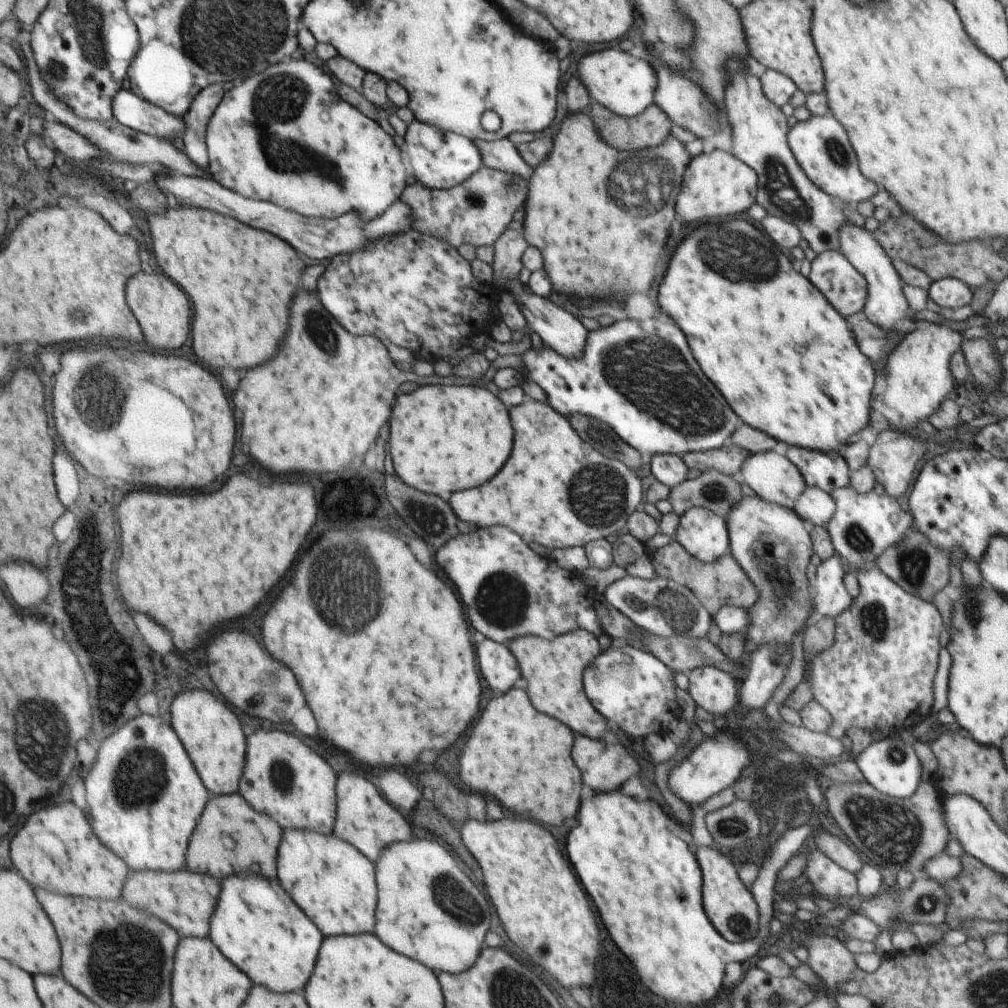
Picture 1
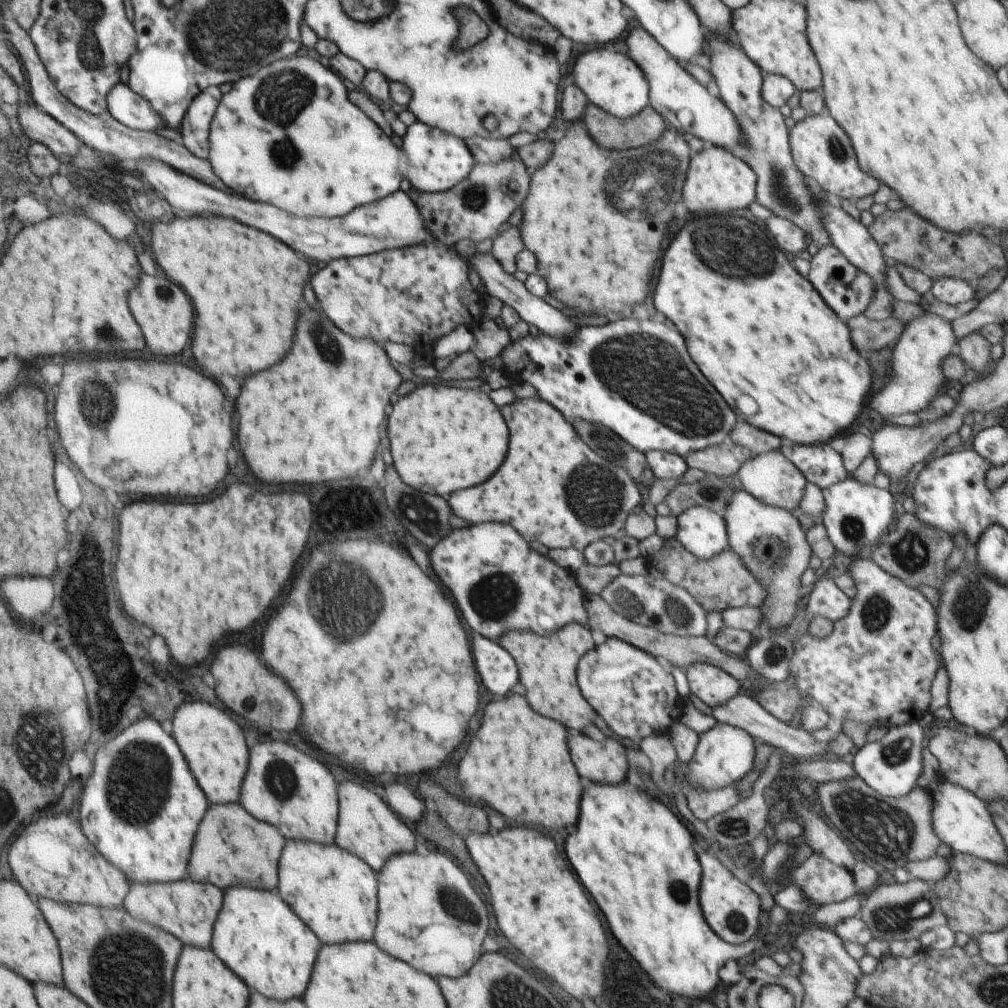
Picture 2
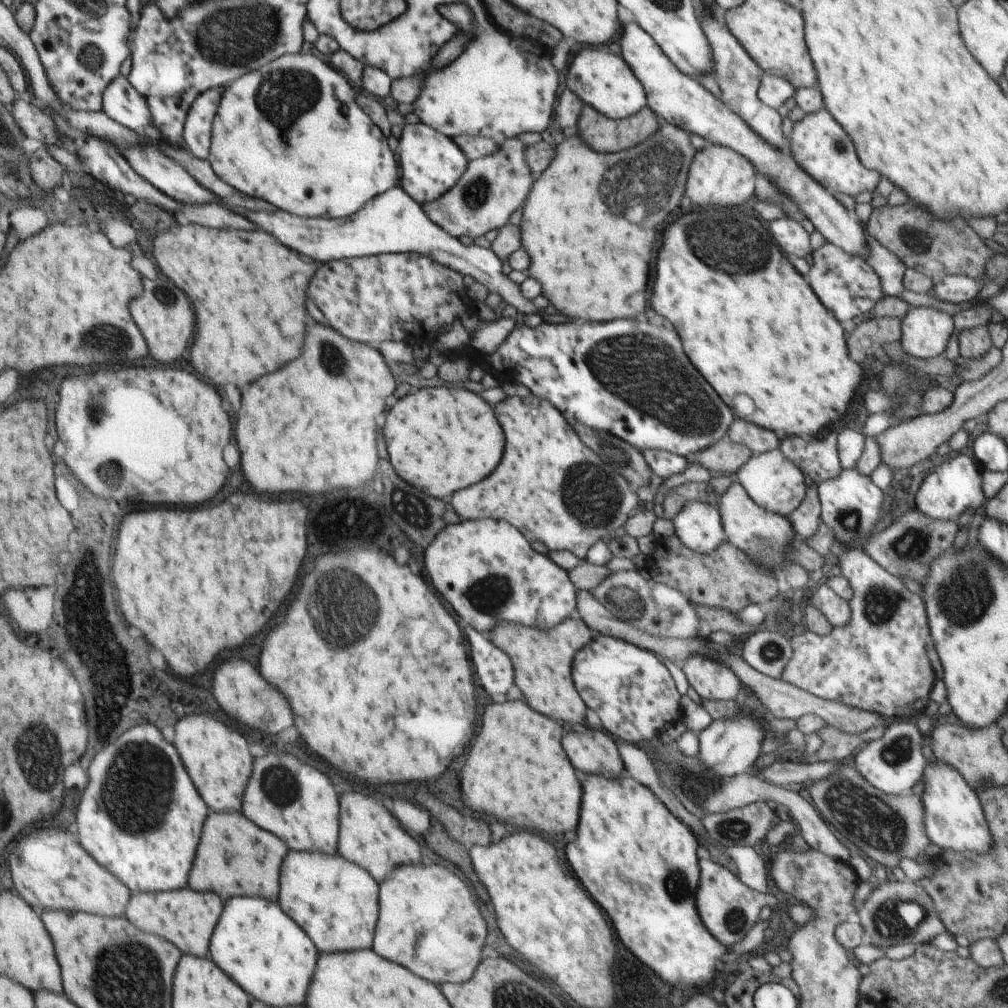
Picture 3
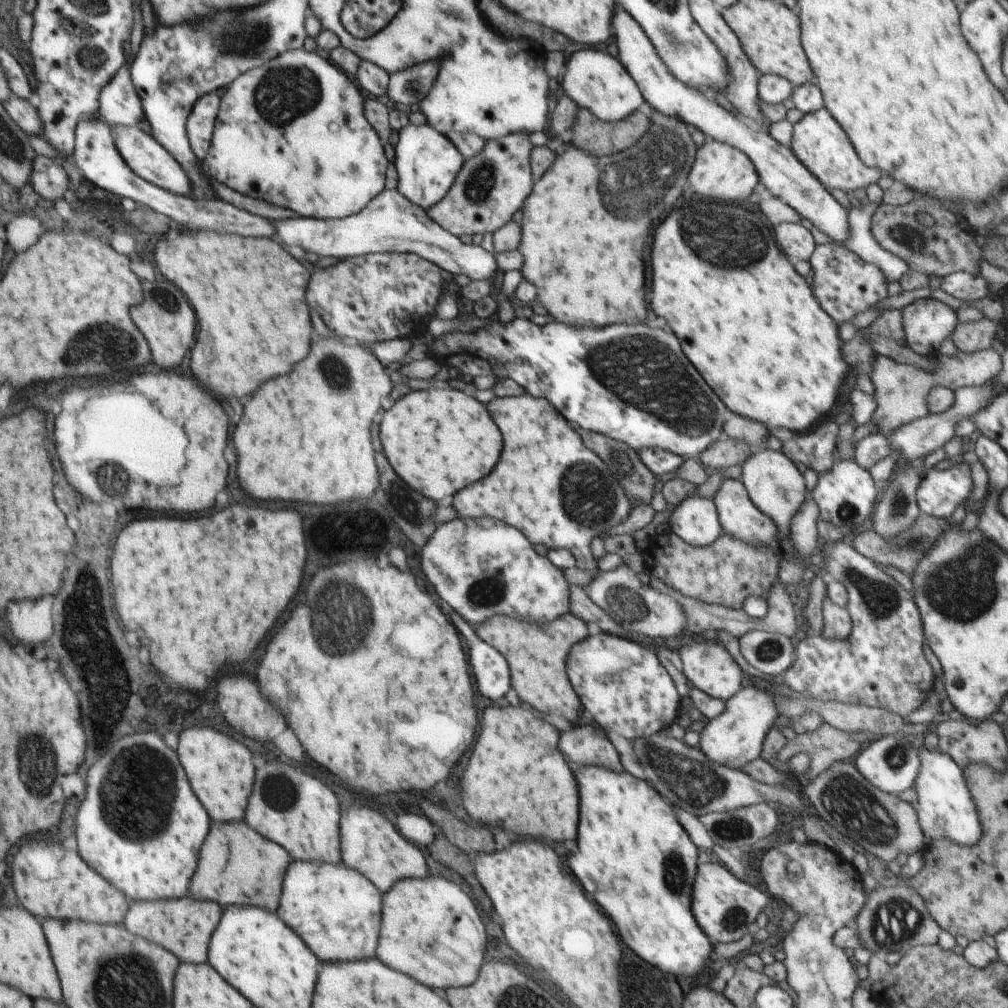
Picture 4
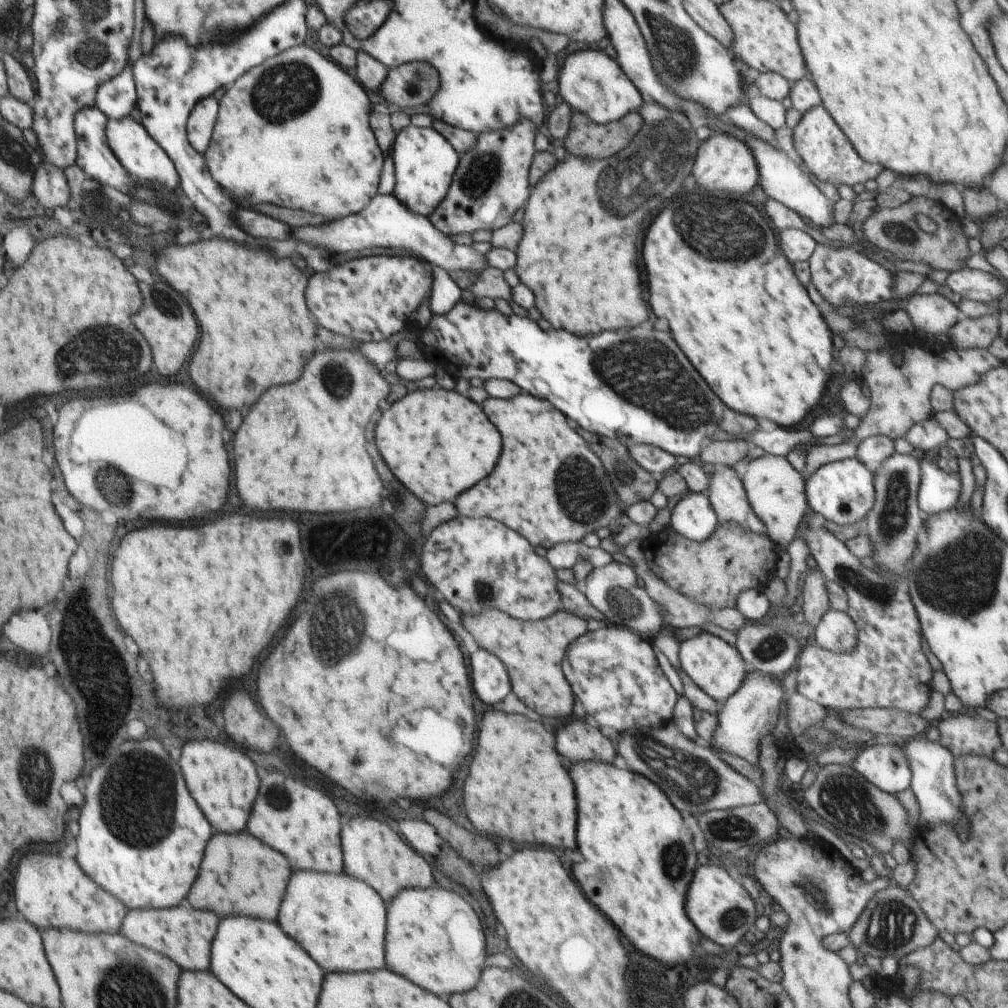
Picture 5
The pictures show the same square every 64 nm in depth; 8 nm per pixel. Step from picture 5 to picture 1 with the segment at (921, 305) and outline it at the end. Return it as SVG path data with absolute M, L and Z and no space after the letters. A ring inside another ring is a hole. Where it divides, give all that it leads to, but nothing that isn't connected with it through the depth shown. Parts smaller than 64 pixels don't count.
M921 323L917 328L909 333L906 333L902 341L894 352L890 354L890 376L886 378L886 390L873 397L874 402L871 408L878 410L888 422L893 424L892 428L908 431L913 435L918 436L916 422L918 420L926 420L927 416L931 415L941 403L942 399L946 399L948 393L952 390L954 378L950 373L949 362L950 357L961 348L962 334L958 331L950 329L950 327L938 323Z

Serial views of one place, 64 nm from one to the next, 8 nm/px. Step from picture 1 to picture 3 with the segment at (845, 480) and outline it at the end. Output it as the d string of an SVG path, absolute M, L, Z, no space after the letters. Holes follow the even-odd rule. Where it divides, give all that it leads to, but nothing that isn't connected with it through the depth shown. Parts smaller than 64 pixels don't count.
M837 430L822 432L813 438L791 437L780 441L779 449L812 481L822 481L837 477L843 469L838 459Z

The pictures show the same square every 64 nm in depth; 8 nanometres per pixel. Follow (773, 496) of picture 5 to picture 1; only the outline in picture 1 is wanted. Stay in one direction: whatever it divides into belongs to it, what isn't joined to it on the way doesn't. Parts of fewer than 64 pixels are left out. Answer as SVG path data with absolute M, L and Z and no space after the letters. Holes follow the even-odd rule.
M782 448L761 452L748 457L741 466L738 479L750 486L756 496L769 503L793 509L797 498L802 494L806 484L802 473L784 454Z

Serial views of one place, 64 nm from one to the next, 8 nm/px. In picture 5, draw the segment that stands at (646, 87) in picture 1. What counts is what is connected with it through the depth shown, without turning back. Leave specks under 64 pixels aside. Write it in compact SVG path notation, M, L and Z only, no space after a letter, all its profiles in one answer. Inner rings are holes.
M579 50L570 54L564 60L556 79L563 102L568 104L573 112L581 112L599 125L620 120L626 114L638 111L643 104L637 86L626 76L617 61L598 50Z

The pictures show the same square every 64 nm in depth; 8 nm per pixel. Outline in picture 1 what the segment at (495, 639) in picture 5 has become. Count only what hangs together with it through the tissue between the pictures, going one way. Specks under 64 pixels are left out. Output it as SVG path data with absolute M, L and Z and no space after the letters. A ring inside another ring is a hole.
M574 629L548 640L539 636L524 635L509 640L508 648L518 660L522 676L528 684L528 696L532 706L542 712L566 722L574 732L591 739L599 739L606 731L606 717L598 714L588 702L582 684L582 673L586 666L602 652L597 636L584 629Z

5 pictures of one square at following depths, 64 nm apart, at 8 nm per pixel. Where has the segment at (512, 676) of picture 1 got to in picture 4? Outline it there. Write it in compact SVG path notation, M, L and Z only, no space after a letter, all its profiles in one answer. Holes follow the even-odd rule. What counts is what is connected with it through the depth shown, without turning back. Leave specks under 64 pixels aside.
M442 606L442 612L454 622L460 636L472 644L472 672L476 688L488 700L498 700L510 690L510 670L506 660L474 632L474 628L450 606Z

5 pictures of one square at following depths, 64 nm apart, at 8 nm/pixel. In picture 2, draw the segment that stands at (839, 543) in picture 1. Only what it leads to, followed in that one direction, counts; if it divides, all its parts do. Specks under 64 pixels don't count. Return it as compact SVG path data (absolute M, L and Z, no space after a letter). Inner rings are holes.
M849 474L844 480L821 489L825 499L825 513L821 518L831 543L840 552L854 557L870 557L876 545L895 525L894 500L889 490L880 489L874 483L861 483ZM871 548L871 550L868 550Z

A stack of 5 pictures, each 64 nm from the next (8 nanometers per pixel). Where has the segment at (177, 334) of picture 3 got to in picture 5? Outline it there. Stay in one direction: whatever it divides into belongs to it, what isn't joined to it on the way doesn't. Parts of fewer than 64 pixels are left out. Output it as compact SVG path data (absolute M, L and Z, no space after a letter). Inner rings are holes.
M164 282L156 284L141 284L145 304L142 306L142 314L138 314L138 330L150 338L150 346L154 346L154 366L156 370L170 378L180 372L188 356L192 354L196 340L198 340L198 324L194 320L194 314L182 294L172 290Z

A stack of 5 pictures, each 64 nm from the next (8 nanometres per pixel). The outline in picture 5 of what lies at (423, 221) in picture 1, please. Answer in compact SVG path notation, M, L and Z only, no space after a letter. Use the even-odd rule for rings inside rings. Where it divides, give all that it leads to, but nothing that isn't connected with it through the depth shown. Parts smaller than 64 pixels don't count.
M524 120L505 129L489 130L476 134L475 143L467 150L467 153L460 154L458 166L447 195L429 216L429 221L440 232L449 237L453 237L455 234L464 234L464 232L472 234L476 230L482 229L494 232L508 224L515 211L526 204L531 193L529 172L537 152L535 138L538 130L539 127L532 121Z

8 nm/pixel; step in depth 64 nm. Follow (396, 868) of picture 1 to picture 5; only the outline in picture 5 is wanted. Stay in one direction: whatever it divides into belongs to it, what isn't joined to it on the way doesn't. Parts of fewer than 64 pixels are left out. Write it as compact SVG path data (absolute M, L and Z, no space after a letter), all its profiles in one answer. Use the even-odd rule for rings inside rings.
M436 885L430 889L412 887L412 890L404 890L394 897L394 902L386 904L388 932L386 932L386 964L396 974L404 976L406 980L414 982L416 986L422 986L424 990L438 994L438 996L450 996L450 994L466 993L472 990L480 978L486 965L486 936L482 924L472 909L472 906L454 894L454 891L446 891Z

